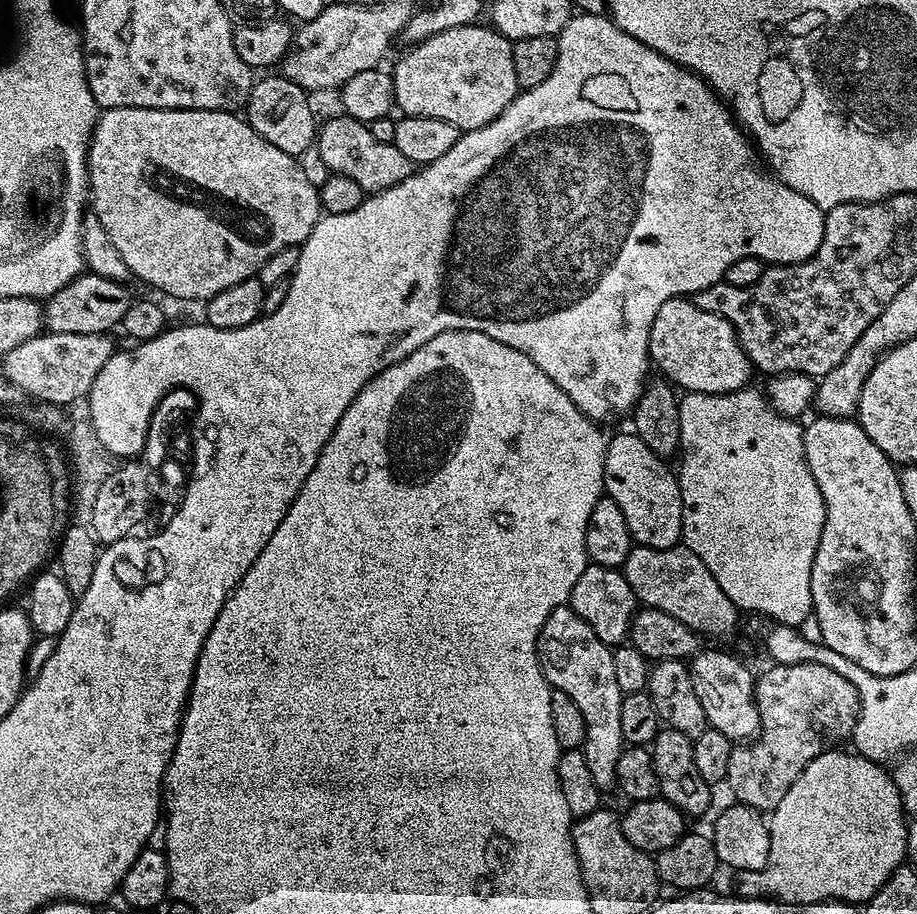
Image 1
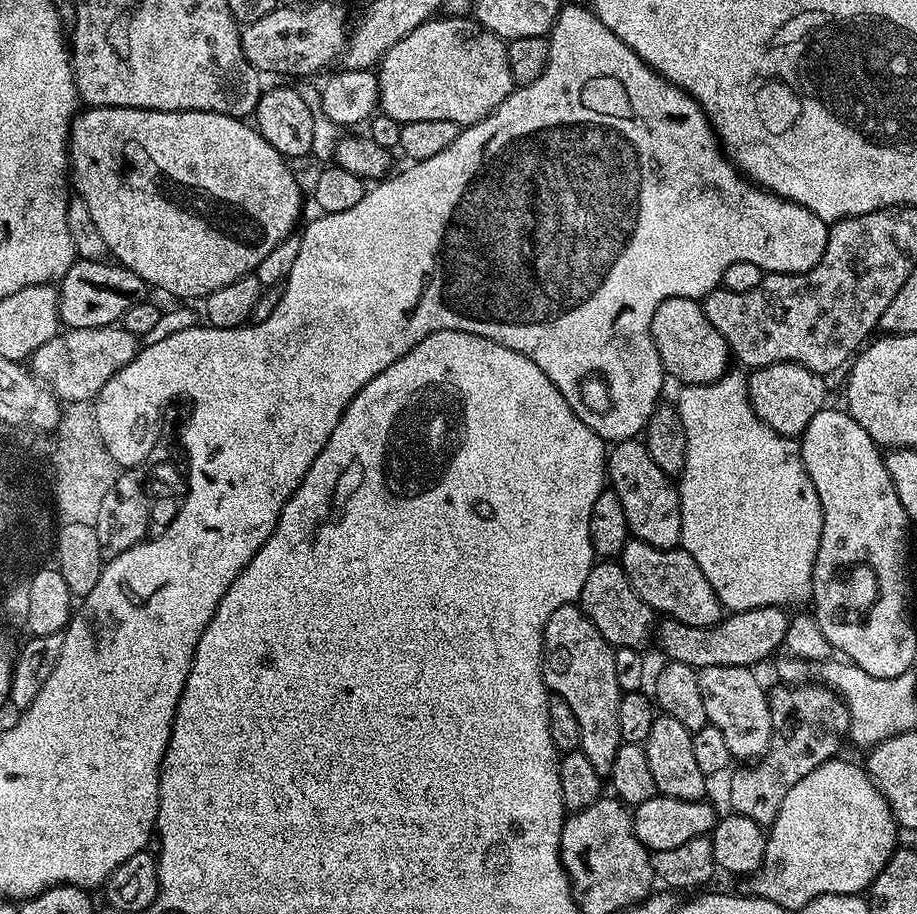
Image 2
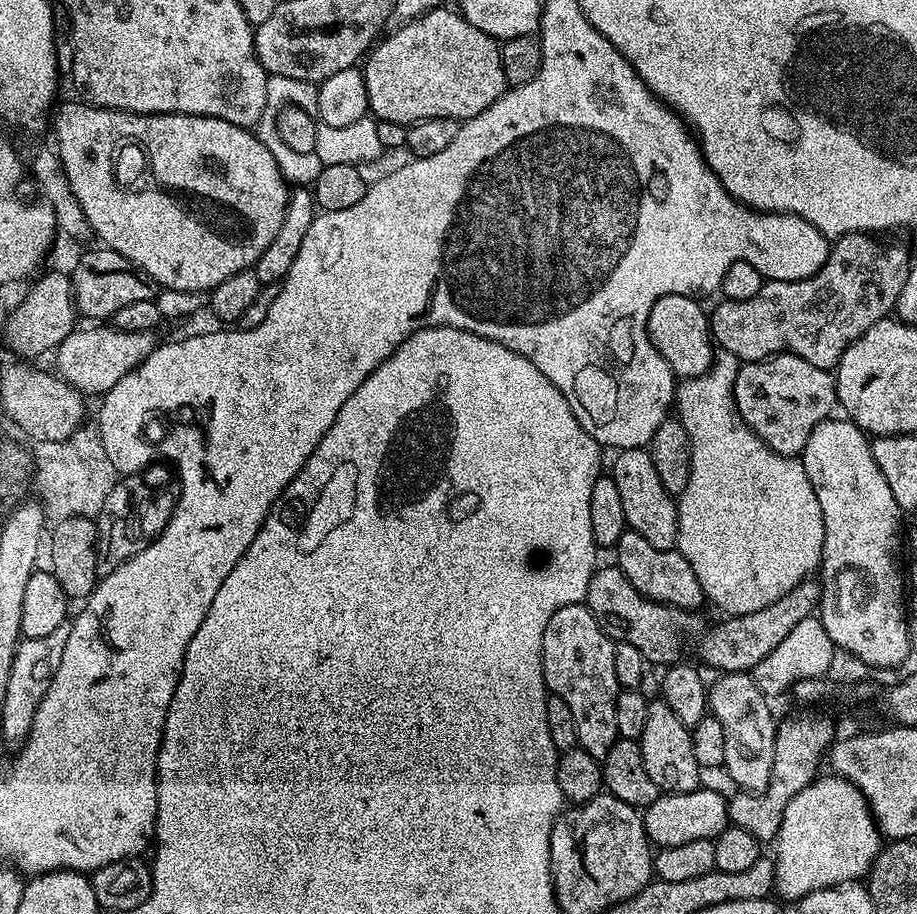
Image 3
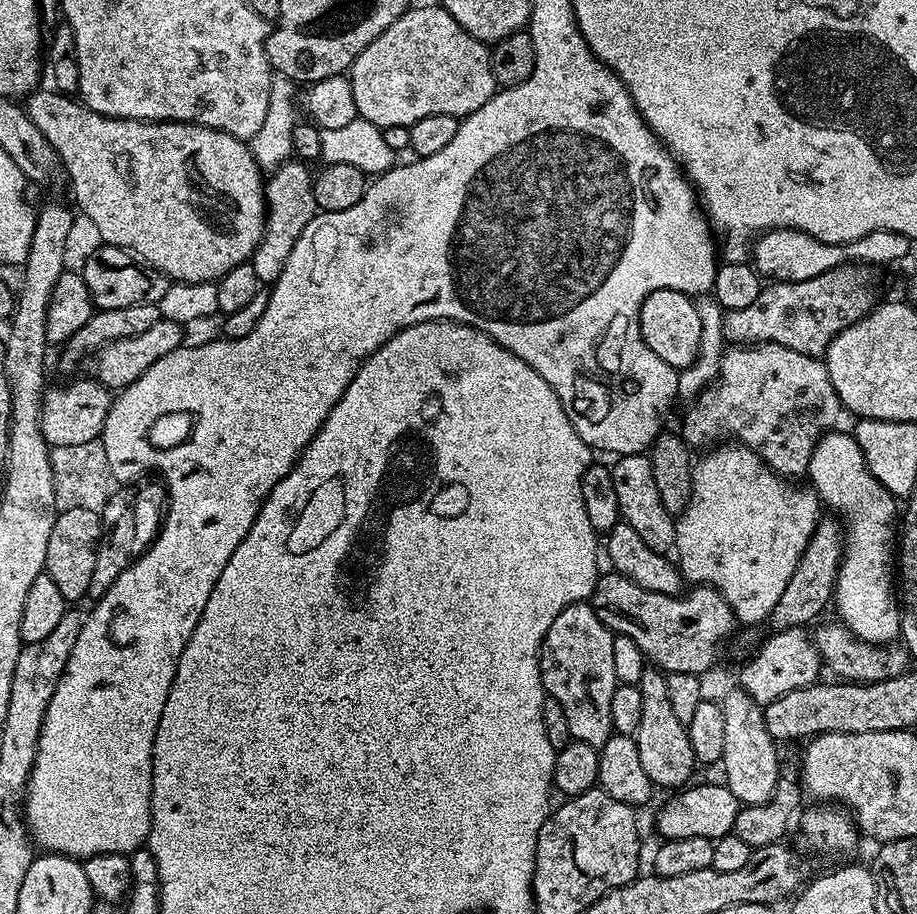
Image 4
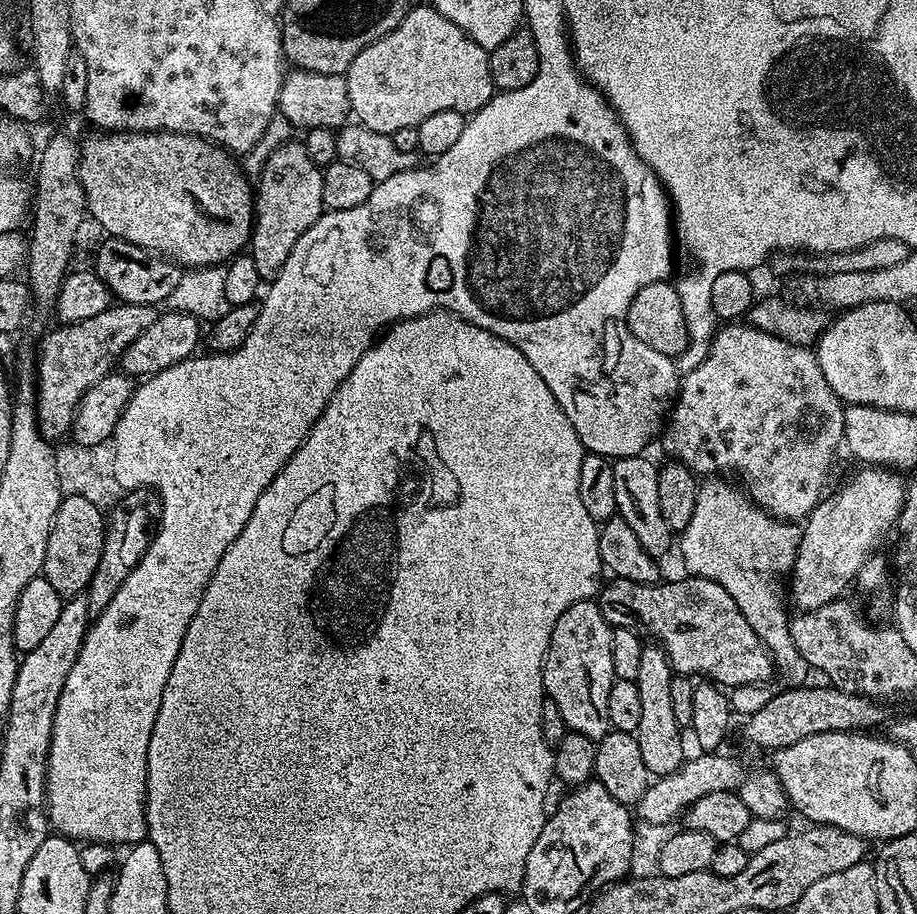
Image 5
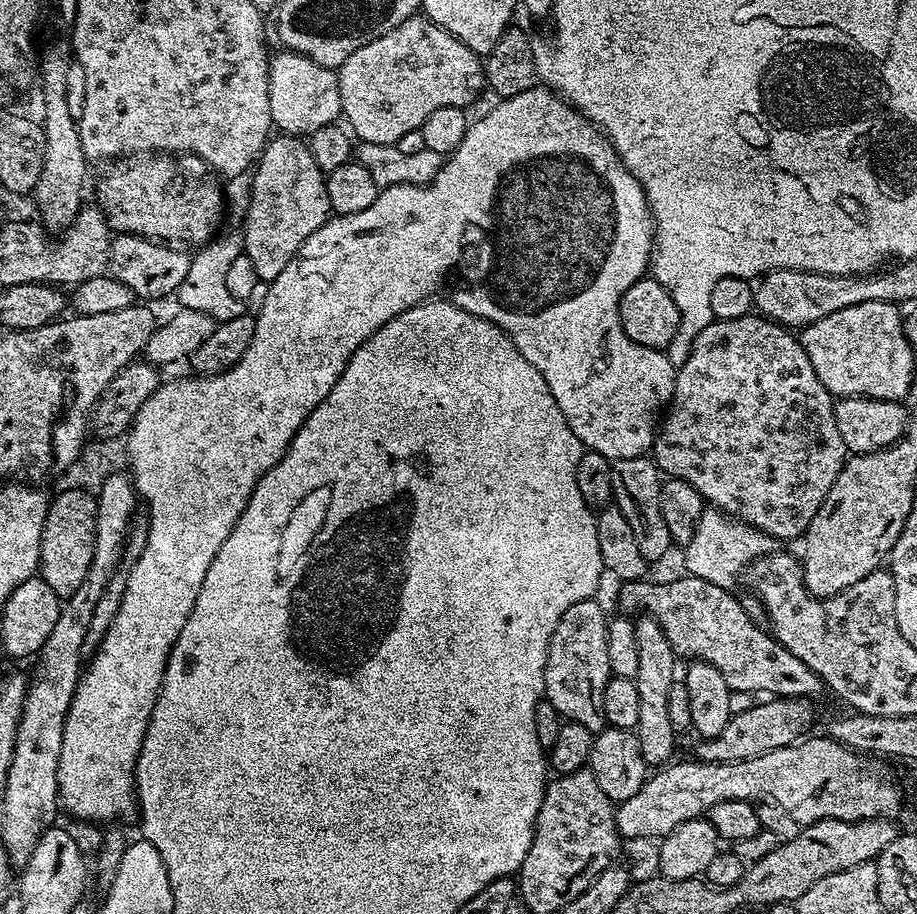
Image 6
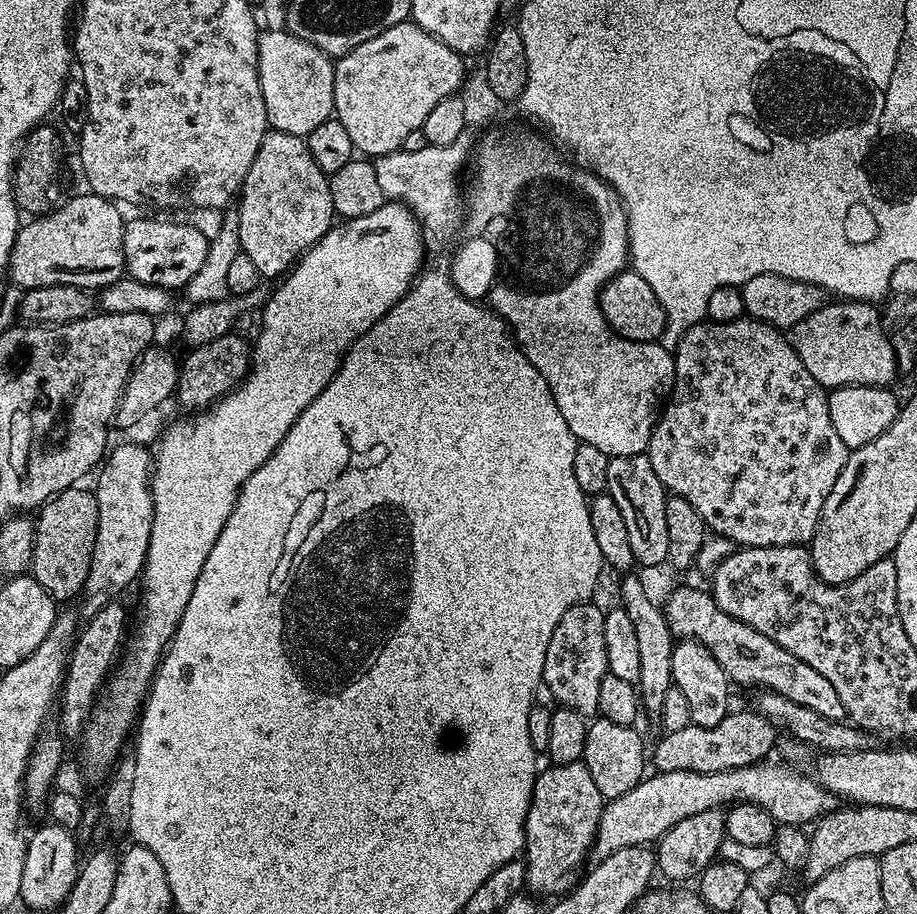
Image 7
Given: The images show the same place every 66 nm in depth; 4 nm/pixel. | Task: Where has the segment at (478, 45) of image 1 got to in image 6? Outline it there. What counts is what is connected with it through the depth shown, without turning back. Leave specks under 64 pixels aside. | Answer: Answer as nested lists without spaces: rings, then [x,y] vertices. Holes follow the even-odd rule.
[[[423,14],[406,18],[382,38],[354,50],[338,75],[342,116],[351,135],[375,144],[396,144],[402,134],[420,128],[442,106],[467,109],[486,88],[481,57]]]

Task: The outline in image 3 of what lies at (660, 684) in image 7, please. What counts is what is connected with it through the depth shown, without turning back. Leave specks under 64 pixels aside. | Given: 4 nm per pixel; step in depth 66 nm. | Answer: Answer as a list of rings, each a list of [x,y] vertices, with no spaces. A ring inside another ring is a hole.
[[[649,699],[646,726],[638,743],[642,750],[642,762],[646,762],[646,770],[661,793],[692,792],[701,787],[702,769],[694,758],[692,733],[686,726],[682,726],[682,722],[678,722],[674,710],[670,710],[670,706],[666,706],[664,700]]]

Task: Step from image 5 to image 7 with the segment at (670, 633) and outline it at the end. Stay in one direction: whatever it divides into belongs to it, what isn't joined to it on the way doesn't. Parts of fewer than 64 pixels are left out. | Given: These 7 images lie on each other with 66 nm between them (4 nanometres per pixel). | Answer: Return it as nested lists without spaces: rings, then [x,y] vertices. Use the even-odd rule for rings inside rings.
[[[680,588],[677,592],[669,594],[668,601],[663,601],[662,607],[673,637],[680,640],[697,640],[702,646],[706,646],[706,650],[710,650],[710,654],[722,666],[722,670],[728,675],[729,681],[733,685],[753,684],[756,690],[777,692],[790,698],[790,702],[798,702],[798,706],[810,706],[810,710],[822,714],[822,718],[845,719],[846,700],[845,697],[844,700],[840,697],[843,696],[841,689],[830,686],[830,681],[822,674],[818,674],[818,670],[806,666],[806,662],[802,662],[802,658],[794,658],[794,654],[790,654],[790,650],[782,650],[782,646],[778,646],[778,642],[774,642],[766,634],[754,630],[746,622],[742,622],[730,614],[726,614],[718,606],[711,591],[704,589],[703,592],[700,588]]]

